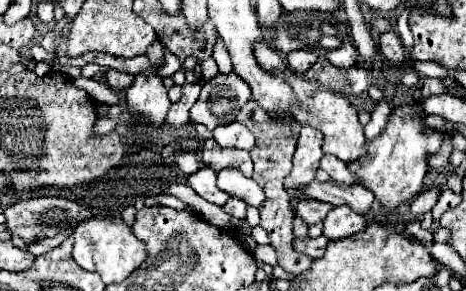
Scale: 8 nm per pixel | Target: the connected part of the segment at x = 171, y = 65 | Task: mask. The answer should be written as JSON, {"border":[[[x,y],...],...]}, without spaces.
{"border":[[[165,53],[165,64],[159,68],[159,75],[161,77],[171,77],[175,72],[177,72],[182,67],[179,59],[175,57],[172,53]]]}

